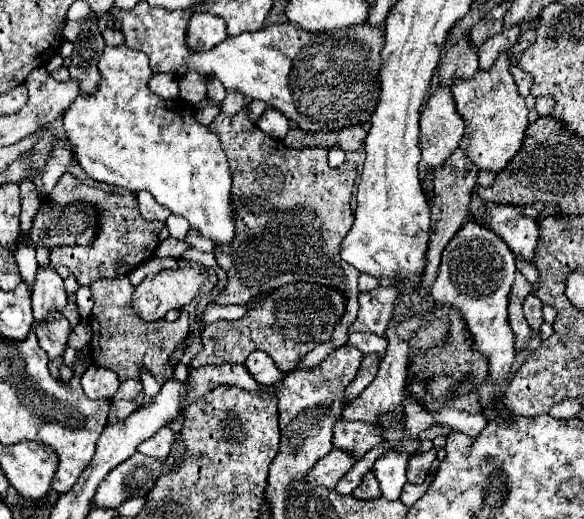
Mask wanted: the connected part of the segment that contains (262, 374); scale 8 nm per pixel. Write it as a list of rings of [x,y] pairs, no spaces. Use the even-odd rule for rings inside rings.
[[[262,350],[252,352],[244,366],[252,374],[252,378],[262,386],[270,386],[270,384],[276,384],[276,382],[282,380],[282,372],[276,368],[272,358]]]

